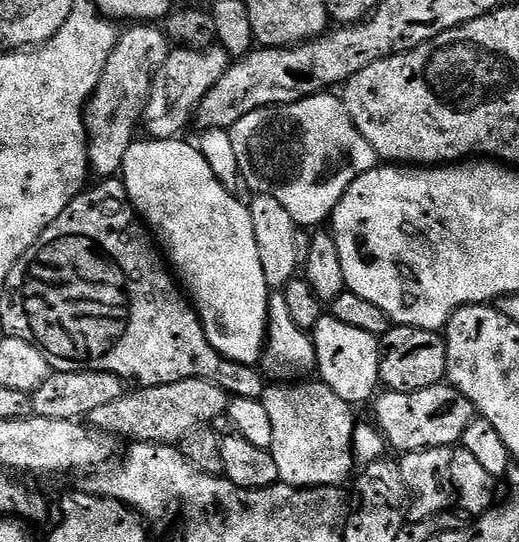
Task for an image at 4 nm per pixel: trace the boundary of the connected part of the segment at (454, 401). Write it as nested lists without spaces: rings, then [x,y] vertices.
[[[446,382],[416,391],[384,390],[374,400],[374,407],[375,427],[386,440],[386,446],[391,451],[399,451],[398,453],[420,451],[426,447],[454,448],[462,440],[465,429],[469,429],[469,425],[477,417],[475,406]]]

